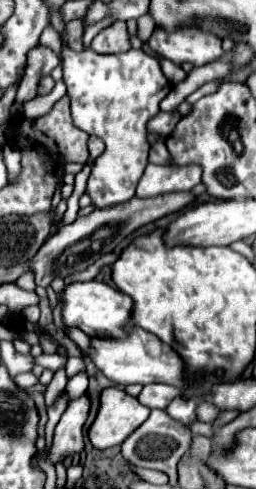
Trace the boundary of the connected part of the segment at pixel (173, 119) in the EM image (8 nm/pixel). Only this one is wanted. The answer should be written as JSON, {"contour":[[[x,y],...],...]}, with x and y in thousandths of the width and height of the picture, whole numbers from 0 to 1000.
{"contour":[[[629,227],[629,231],[613,231],[605,239],[582,243],[574,272],[613,272],[613,276],[652,280],[676,268],[676,256],[691,256],[699,243],[707,243],[707,235],[691,227],[668,227],[668,231]]]}

